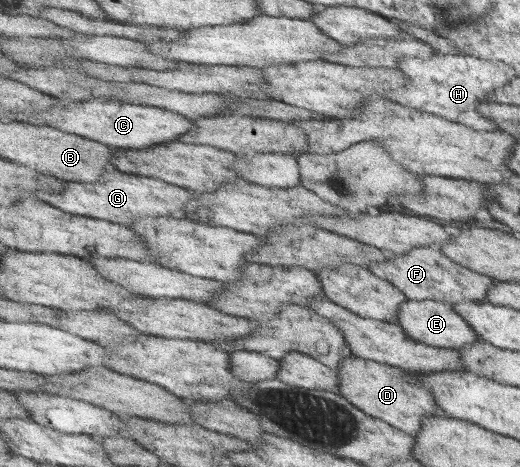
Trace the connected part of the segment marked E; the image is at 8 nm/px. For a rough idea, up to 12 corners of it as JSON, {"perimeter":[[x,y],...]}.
{"perimeter":[[408,299],[399,323],[416,341],[458,349],[480,340],[453,307]]}

